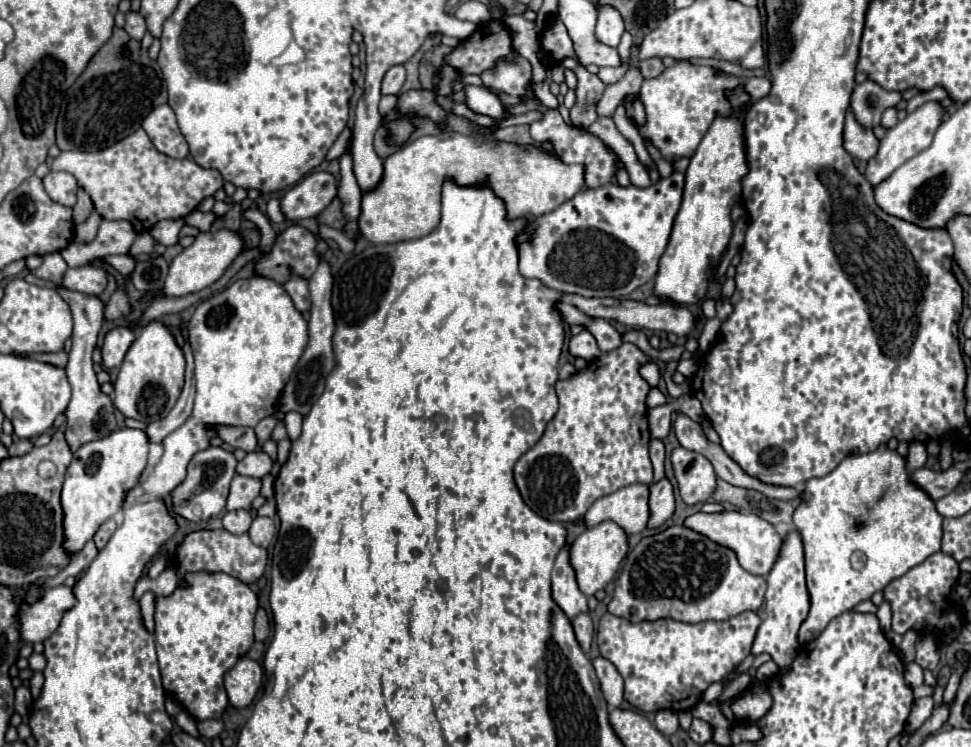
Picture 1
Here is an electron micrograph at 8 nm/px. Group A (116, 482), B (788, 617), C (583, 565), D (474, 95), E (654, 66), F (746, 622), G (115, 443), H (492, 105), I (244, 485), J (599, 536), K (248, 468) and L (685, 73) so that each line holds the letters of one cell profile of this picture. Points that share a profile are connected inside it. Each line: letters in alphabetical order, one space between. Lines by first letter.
A G
B
C J
D H
E
F
I
K
L

